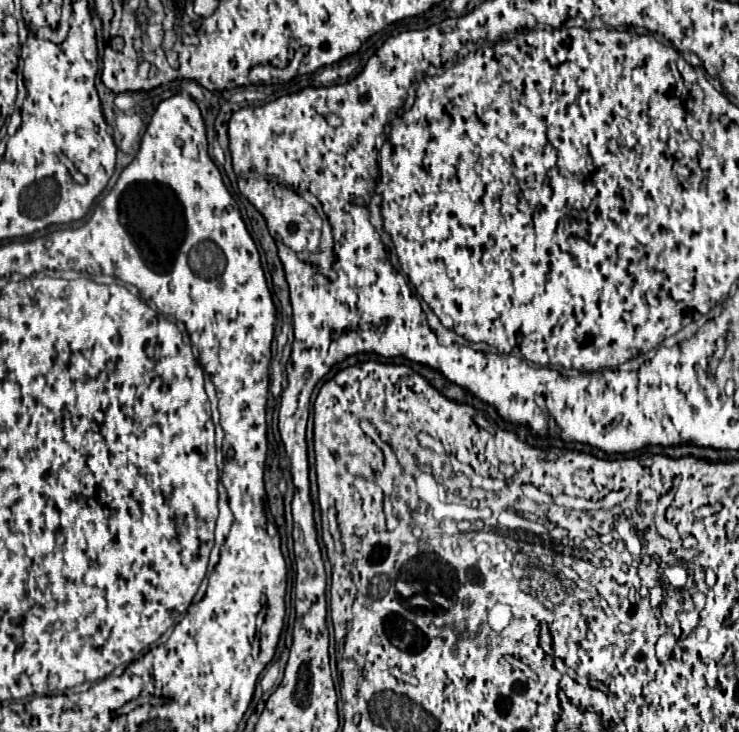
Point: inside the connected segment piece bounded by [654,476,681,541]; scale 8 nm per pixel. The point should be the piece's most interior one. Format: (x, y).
(666, 530)

